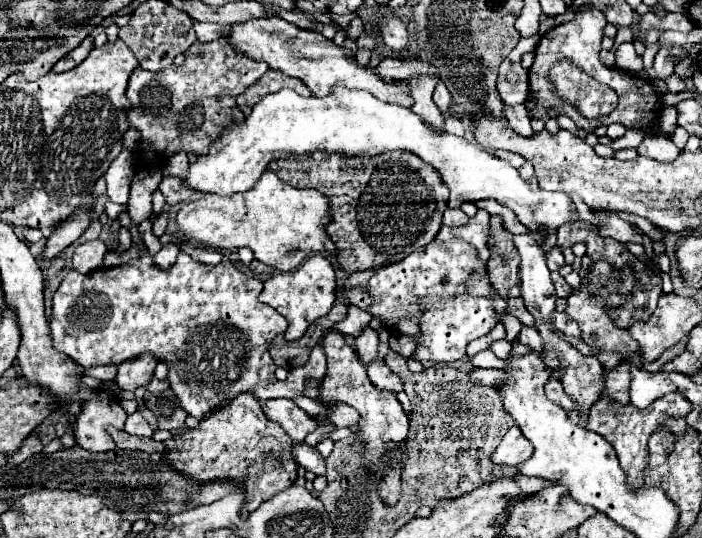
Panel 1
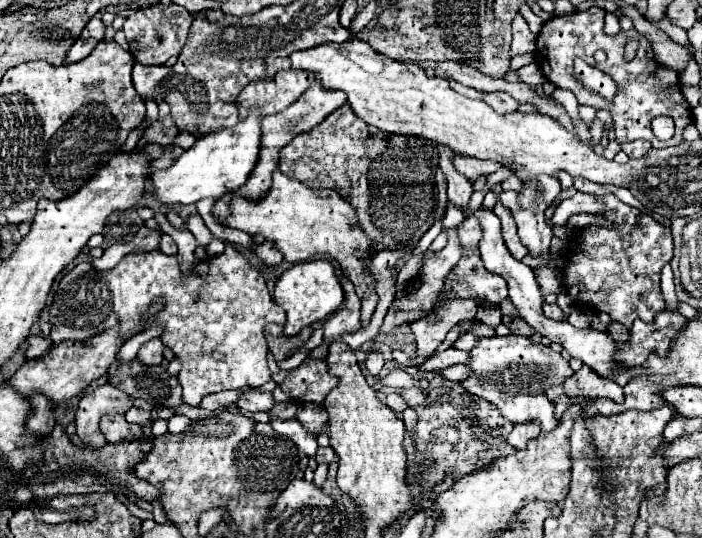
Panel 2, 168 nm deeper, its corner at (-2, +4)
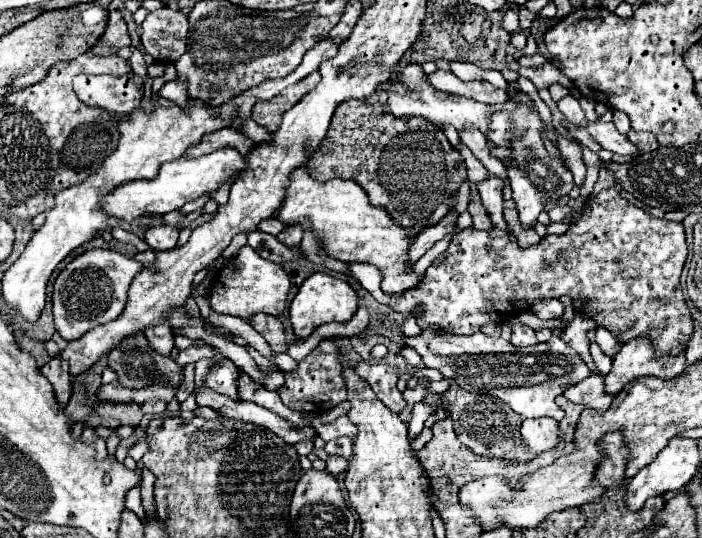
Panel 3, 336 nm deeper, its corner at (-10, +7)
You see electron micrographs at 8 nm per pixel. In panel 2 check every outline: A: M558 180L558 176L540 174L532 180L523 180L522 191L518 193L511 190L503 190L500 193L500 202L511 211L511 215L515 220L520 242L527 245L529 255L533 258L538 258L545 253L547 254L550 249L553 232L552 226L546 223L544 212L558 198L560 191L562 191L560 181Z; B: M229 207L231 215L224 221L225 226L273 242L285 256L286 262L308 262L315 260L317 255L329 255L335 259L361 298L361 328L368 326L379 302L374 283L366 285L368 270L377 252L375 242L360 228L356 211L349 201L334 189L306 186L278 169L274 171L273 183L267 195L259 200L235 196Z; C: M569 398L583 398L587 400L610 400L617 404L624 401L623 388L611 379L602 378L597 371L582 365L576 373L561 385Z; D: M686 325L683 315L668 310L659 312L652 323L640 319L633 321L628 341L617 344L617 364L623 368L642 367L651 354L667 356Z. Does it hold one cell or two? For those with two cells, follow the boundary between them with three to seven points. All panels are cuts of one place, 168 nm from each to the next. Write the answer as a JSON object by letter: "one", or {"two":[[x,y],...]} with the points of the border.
{"A":"one","B":"one","C":"one","D":"one"}

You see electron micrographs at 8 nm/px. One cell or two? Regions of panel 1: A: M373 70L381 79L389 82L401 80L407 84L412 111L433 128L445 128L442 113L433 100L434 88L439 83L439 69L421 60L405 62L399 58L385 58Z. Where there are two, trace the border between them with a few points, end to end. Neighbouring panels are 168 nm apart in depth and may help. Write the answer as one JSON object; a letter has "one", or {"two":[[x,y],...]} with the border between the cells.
{"A":{"two":[[438,76],[432,73],[420,73],[401,80]]}}

